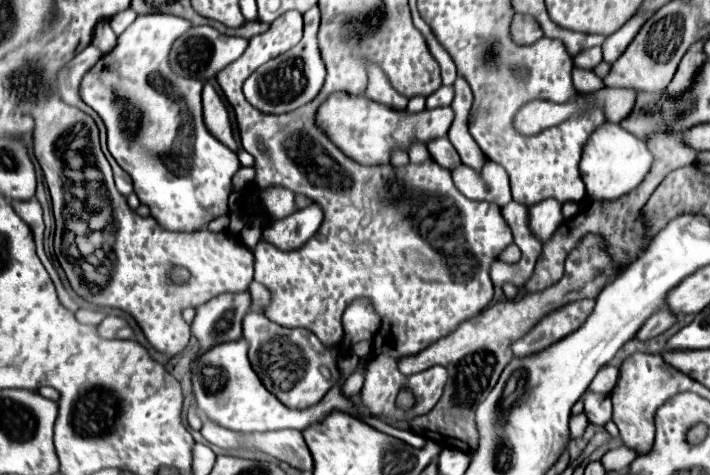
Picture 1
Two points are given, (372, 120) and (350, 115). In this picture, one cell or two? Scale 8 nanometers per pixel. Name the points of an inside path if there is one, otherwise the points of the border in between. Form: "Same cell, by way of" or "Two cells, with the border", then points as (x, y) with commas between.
Same cell, by way of (358, 123)

